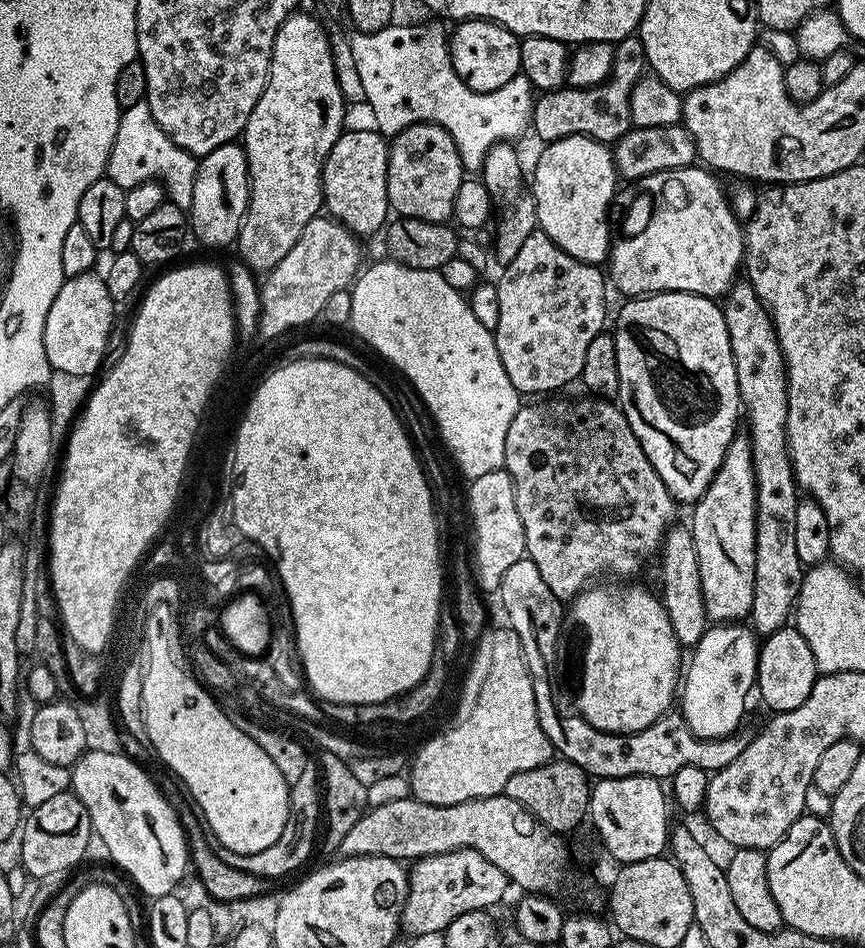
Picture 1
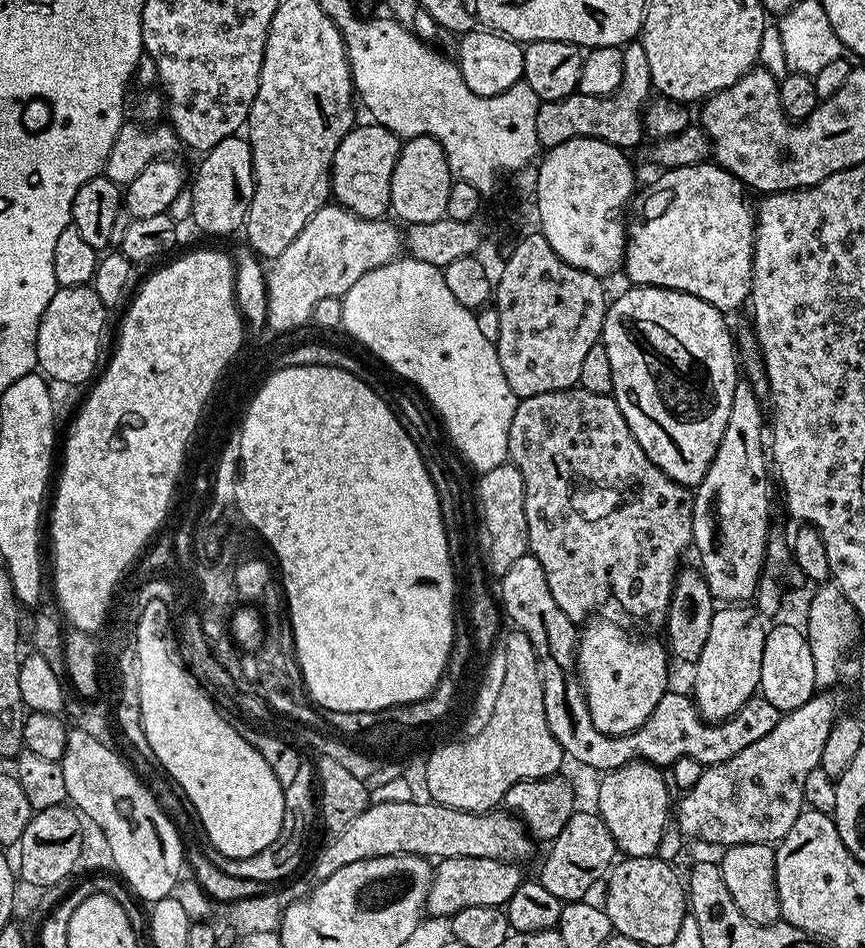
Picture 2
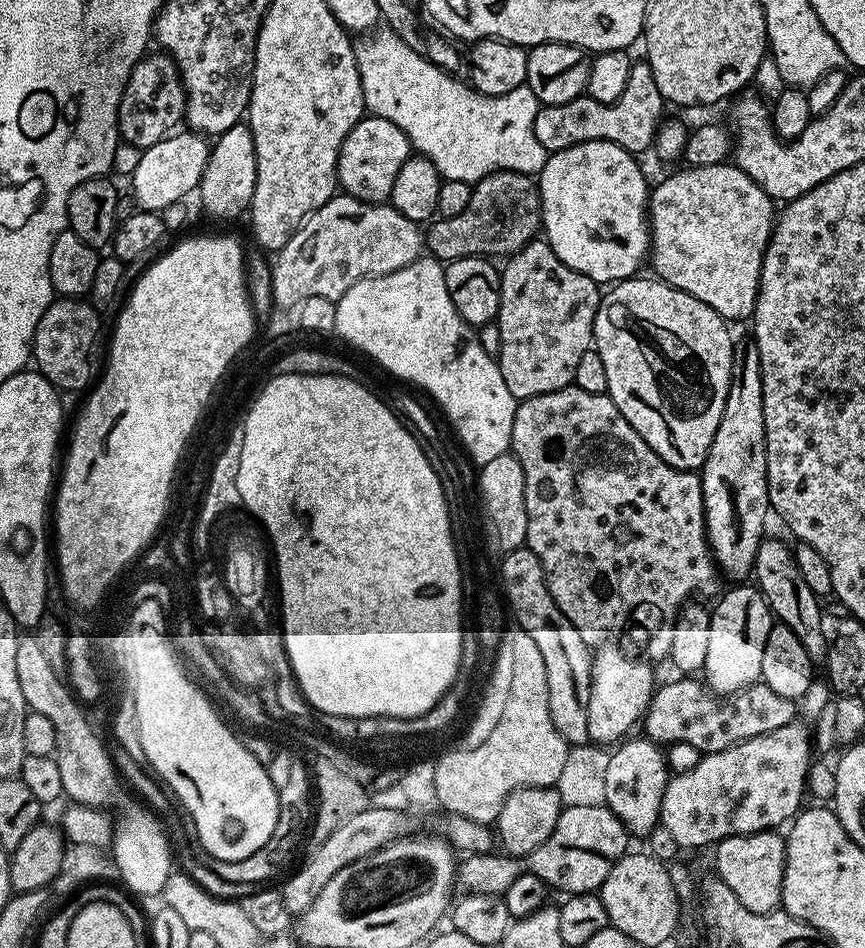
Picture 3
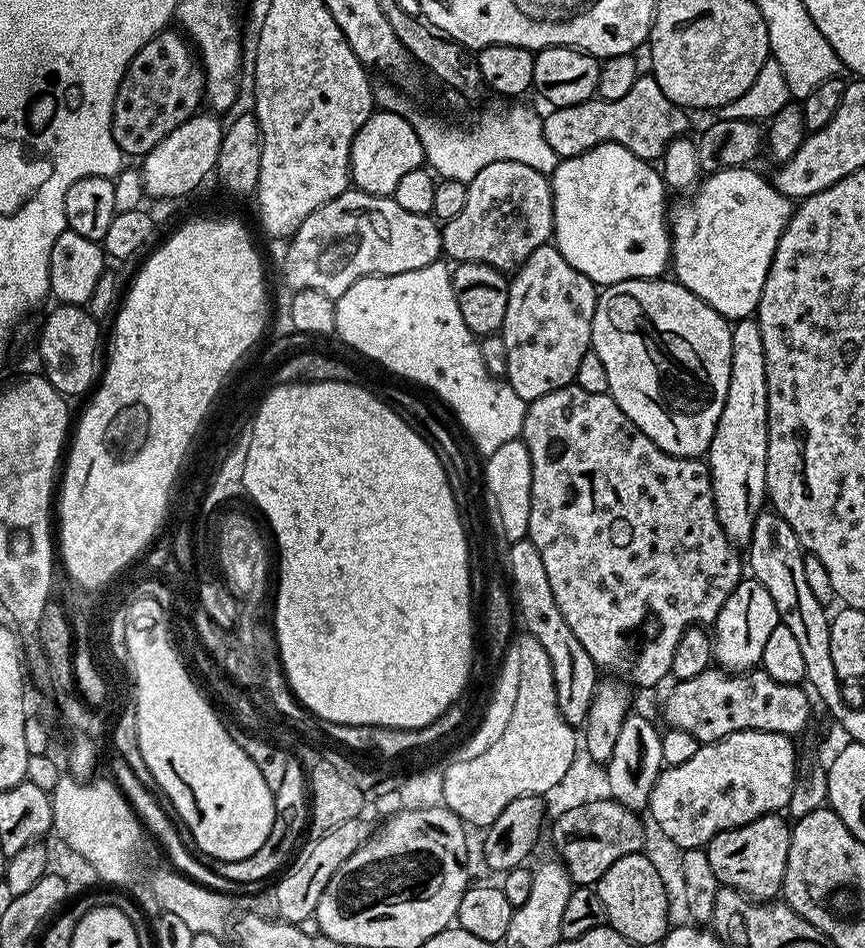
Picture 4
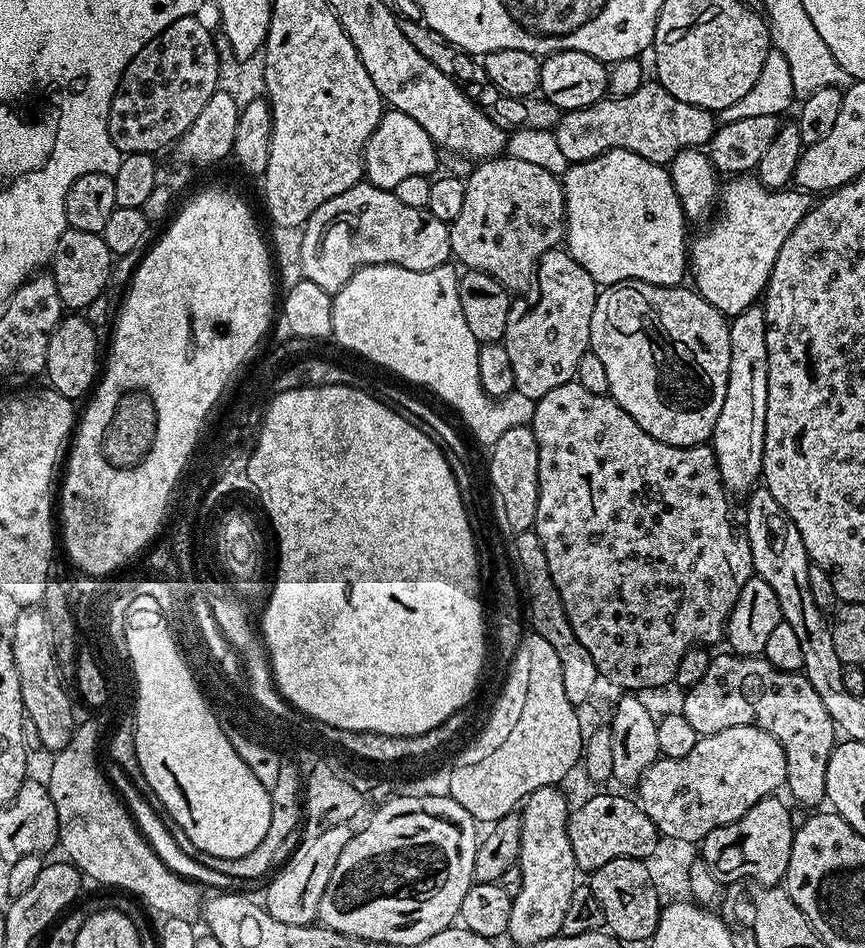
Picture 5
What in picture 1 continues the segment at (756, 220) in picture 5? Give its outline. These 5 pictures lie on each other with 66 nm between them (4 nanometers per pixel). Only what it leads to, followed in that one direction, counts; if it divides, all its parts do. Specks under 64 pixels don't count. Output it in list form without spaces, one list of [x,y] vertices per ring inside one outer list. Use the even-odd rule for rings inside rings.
[[[704,166],[675,168],[651,177],[650,184],[660,188],[654,192],[654,218],[642,234],[634,234],[627,243],[617,239],[606,261],[611,283],[613,280],[617,290],[625,292],[625,297],[650,296],[654,292],[693,292],[699,296],[720,298],[731,289],[737,279],[736,271],[741,271],[744,262],[744,229],[732,212],[729,197],[715,178]]]

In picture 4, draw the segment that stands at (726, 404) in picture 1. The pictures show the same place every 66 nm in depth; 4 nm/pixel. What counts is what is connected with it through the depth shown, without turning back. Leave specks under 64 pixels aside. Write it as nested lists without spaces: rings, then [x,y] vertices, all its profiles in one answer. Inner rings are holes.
[[[675,279],[627,280],[617,284],[609,284],[597,295],[594,322],[592,323],[591,351],[596,352],[598,358],[602,358],[602,366],[606,366],[608,392],[613,402],[623,410],[626,418],[630,418],[630,422],[634,422],[634,426],[638,426],[638,430],[642,430],[642,434],[646,434],[646,438],[650,438],[650,442],[657,444],[666,454],[678,458],[694,460],[707,453],[710,442],[714,438],[714,430],[718,426],[718,418],[722,418],[722,406],[726,402],[726,390],[730,386],[732,329],[729,321],[718,315],[706,302],[702,302],[702,298],[698,298],[690,290],[686,290],[676,283]]]

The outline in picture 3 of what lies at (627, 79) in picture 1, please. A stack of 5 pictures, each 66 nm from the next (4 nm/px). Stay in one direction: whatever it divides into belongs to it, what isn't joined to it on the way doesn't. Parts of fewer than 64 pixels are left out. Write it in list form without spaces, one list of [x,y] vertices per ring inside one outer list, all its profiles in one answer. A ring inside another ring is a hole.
[[[636,62],[630,70],[630,82],[626,82],[626,90],[622,90],[622,98],[607,104],[585,94],[570,102],[543,105],[534,118],[534,135],[549,154],[595,140],[614,142],[627,152],[641,154],[653,147],[656,131],[666,116],[664,108],[666,101],[658,90],[658,82],[654,82],[650,66]]]

